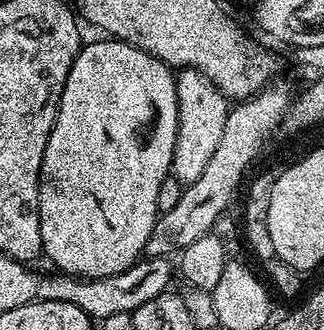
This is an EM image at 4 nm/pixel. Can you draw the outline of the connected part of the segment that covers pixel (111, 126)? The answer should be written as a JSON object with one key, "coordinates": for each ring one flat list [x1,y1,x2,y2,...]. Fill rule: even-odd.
{"coordinates":[[98,38,102,39,96,40,95,43,87,42,72,61,72,69,68,73,68,81,60,97,58,116,52,133,48,137,48,145,44,149,42,180,40,181,40,237,45,258,50,258,58,266,55,268,59,272,79,279,112,277,116,273,124,273,124,269,128,269,133,263,143,258,146,242,160,214,157,197,160,195,162,182,171,174,174,166,174,150,178,137,178,97,176,95,178,81,171,67,122,39]]}

